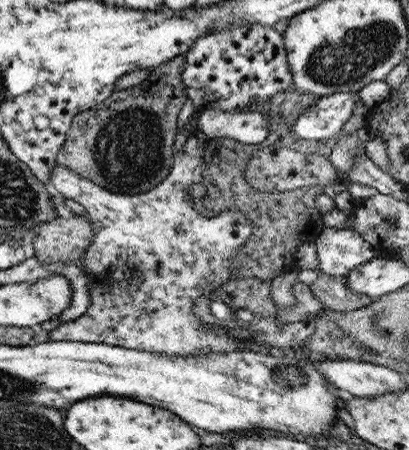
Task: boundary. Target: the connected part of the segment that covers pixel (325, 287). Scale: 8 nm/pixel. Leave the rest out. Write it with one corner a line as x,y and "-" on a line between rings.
320,272
318,278
310,284
312,294
327,307
336,312
358,310
373,301
373,297
357,293
346,286
346,276
333,276

